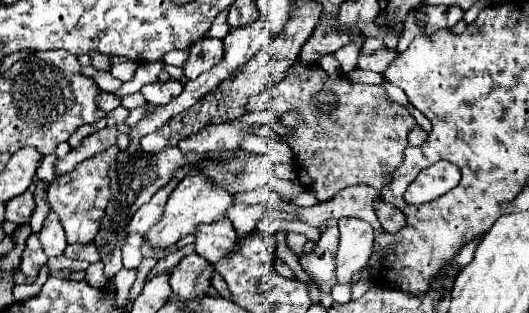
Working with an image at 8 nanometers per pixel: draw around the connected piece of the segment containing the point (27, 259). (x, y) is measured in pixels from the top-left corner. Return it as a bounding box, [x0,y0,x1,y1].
[20,234,48,284]

